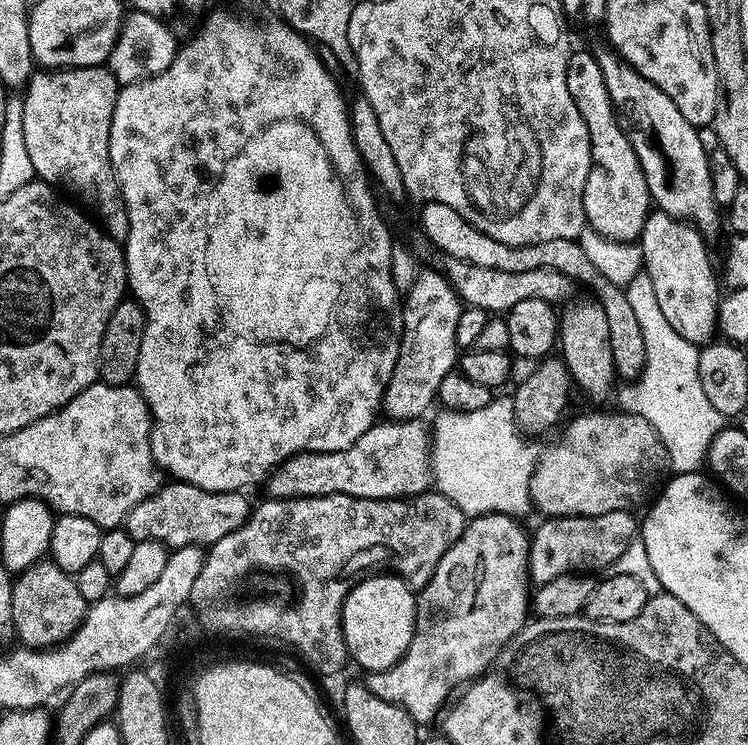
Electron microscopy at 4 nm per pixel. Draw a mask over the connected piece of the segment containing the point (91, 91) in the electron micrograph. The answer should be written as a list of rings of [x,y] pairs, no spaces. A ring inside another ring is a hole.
[[[104,66],[37,71],[22,92],[24,102],[22,134],[26,138],[26,151],[30,154],[33,173],[39,179],[51,184],[53,188],[63,190],[69,197],[77,196],[72,198],[79,201],[99,221],[104,231],[108,233],[108,237],[111,240],[123,242],[130,230],[130,218],[126,214],[126,206],[120,193],[120,183],[116,180],[112,169],[108,145],[117,91],[118,85],[115,78]]]

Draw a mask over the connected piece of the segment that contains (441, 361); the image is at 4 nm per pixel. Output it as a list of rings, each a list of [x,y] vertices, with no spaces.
[[[421,271],[416,284],[402,300],[404,333],[400,339],[398,362],[384,391],[382,405],[383,415],[389,420],[421,419],[425,415],[423,412],[434,404],[442,378],[446,378],[446,374],[454,368],[454,357],[458,352],[456,331],[462,301],[447,279],[437,272]]]

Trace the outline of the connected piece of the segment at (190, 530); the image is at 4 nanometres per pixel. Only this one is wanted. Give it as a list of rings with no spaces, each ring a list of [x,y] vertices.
[[[168,482],[152,496],[138,502],[138,506],[130,510],[122,527],[132,540],[153,540],[169,550],[191,544],[211,546],[247,522],[254,504],[244,496],[247,495],[243,491],[211,492],[193,484]]]

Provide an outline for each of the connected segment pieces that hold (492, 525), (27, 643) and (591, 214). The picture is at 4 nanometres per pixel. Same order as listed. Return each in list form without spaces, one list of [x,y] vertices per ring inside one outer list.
[[[497,512],[473,516],[465,523],[458,542],[454,542],[450,550],[446,550],[430,582],[425,588],[419,589],[416,597],[416,629],[406,654],[397,664],[386,670],[367,673],[366,683],[370,694],[396,704],[402,710],[406,710],[417,725],[424,726],[436,715],[436,719],[441,715],[442,709],[457,689],[475,680],[477,676],[484,675],[491,668],[500,651],[530,620],[530,536],[527,531],[524,533],[524,528],[520,524],[523,523],[519,519]]]
[[[41,562],[13,579],[12,605],[16,640],[23,647],[43,650],[63,644],[76,633],[88,613],[89,601],[82,598],[73,573],[62,571],[54,563]]]
[[[573,51],[568,60],[566,86],[570,90],[570,98],[574,98],[574,106],[578,106],[586,122],[592,147],[592,165],[584,191],[584,219],[587,227],[623,244],[639,241],[646,226],[646,218],[654,208],[652,195],[646,186],[642,166],[634,154],[634,146],[628,140],[628,133],[616,119],[610,94],[606,90],[606,78],[602,78],[602,70],[591,51]]]

